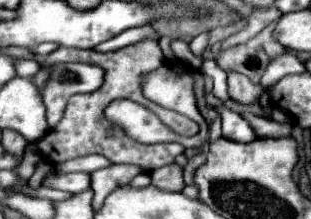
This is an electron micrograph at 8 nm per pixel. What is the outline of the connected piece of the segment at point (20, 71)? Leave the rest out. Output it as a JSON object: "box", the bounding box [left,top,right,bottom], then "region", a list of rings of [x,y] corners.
{"box":[17,59,39,77],"region":[[[17,59],[17,75],[19,77],[33,77],[37,71],[39,71],[39,63],[37,61]]]}

